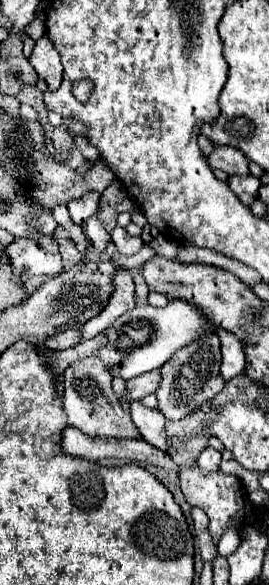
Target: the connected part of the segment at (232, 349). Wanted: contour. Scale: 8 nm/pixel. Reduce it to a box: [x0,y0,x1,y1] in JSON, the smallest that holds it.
[216,328,244,380]

